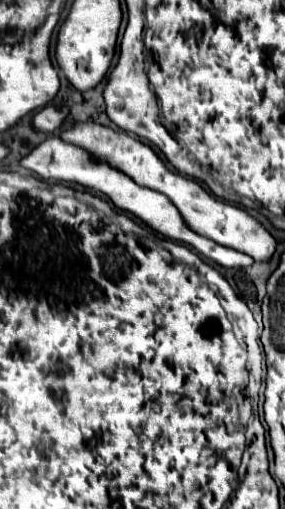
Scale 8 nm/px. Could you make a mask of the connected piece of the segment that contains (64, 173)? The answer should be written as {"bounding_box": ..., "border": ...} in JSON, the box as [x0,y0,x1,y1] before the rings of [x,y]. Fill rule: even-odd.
{"bounding_box":[21,136,253,268],"border":[[[49,136],[47,140],[43,140],[39,146],[35,146],[23,160],[21,166],[25,166],[27,170],[39,174],[39,178],[43,180],[53,180],[53,182],[77,182],[89,190],[95,190],[99,194],[105,194],[107,198],[111,198],[111,202],[125,210],[135,214],[137,218],[141,218],[143,222],[147,222],[153,230],[161,232],[163,236],[183,242],[187,246],[193,246],[199,254],[203,254],[205,258],[217,262],[219,266],[225,268],[247,268],[253,264],[253,258],[249,258],[249,254],[241,254],[239,250],[233,248],[225,248],[209,238],[201,238],[201,234],[193,234],[193,230],[189,230],[183,222],[181,216],[177,214],[177,210],[173,210],[173,204],[169,202],[169,198],[165,198],[163,194],[151,192],[145,186],[137,186],[137,182],[133,182],[133,178],[129,178],[127,174],[121,174],[121,170],[113,170],[111,166],[105,166],[105,162],[97,162],[95,158],[89,158],[89,154],[85,154],[85,150],[81,150],[79,146],[73,146],[69,142],[63,142],[59,136]]]}

